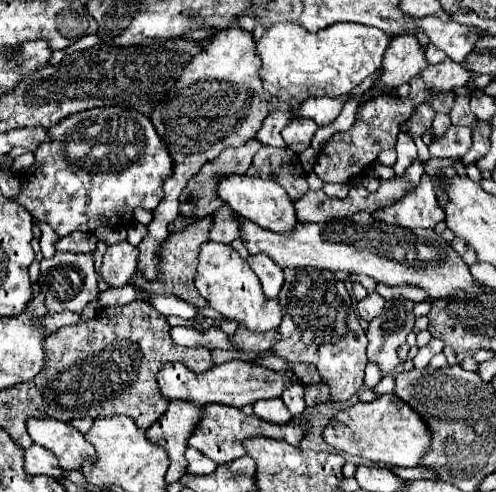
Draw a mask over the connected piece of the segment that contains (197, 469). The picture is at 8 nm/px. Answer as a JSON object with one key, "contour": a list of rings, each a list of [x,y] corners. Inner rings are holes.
{"contour":[[[192,447],[186,451],[186,461],[188,461],[188,471],[194,473],[194,475],[212,473],[218,467],[216,461],[204,457],[204,453],[200,453],[198,449],[192,449]]]}

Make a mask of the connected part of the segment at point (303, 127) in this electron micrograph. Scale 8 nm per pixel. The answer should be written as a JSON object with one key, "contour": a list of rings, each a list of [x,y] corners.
{"contour":[[[296,117],[282,129],[282,137],[294,153],[302,153],[310,147],[310,141],[312,141],[312,135],[316,133],[316,129],[318,129],[318,125],[314,121]]]}

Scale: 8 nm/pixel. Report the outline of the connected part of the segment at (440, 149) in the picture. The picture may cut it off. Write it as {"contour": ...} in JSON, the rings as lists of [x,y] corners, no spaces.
{"contour":[[[450,127],[444,137],[430,143],[432,157],[464,157],[472,145],[472,131],[462,127]]]}

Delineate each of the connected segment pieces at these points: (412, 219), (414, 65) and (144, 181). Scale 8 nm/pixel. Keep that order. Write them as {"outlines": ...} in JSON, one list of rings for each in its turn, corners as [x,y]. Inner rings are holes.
{"outlines":[[[[424,173],[424,181],[420,181],[412,193],[390,207],[378,209],[374,217],[400,227],[436,227],[436,223],[444,219],[444,209],[440,209],[436,201],[432,179]]],[[[414,35],[394,37],[384,61],[382,61],[382,77],[378,79],[378,89],[394,89],[408,83],[412,77],[422,73],[430,63],[426,61],[426,49],[418,43]]],[[[100,107],[66,117],[60,125],[48,129],[48,133],[54,141],[42,143],[36,149],[36,161],[28,169],[16,201],[26,207],[36,221],[46,221],[56,235],[62,237],[72,231],[94,231],[100,225],[112,227],[112,217],[116,217],[116,225],[122,225],[122,221],[128,223],[132,219],[136,207],[152,211],[160,203],[164,179],[172,175],[174,165],[150,117],[130,109]]]]}

